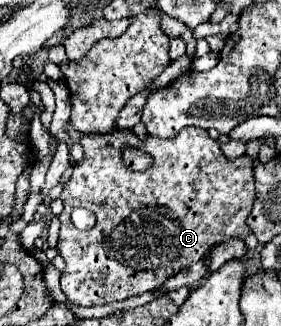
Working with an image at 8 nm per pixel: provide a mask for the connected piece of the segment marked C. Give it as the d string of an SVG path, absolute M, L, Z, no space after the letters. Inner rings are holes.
M183 128L175 138L157 138L157 136L151 136L147 134L145 140L141 140L133 130L115 130L107 132L107 134L85 134L81 138L81 146L85 150L85 160L81 164L73 164L73 174L71 178L65 182L65 188L63 188L63 194L61 194L61 200L65 204L65 210L61 212L59 220L61 220L61 234L59 234L59 242L57 242L57 250L59 254L65 258L65 270L61 274L61 290L65 292L65 296L77 304L77 306L97 306L97 304L109 304L109 302L117 302L117 300L125 300L125 298L131 298L131 296L137 296L137 294L143 294L143 292L149 292L149 290L155 290L155 288L161 288L163 282L167 278L171 278L173 274L177 274L179 270L187 268L189 264L195 264L199 260L203 260L205 252L209 250L209 246L215 246L217 242L223 242L225 238L247 238L251 234L249 226L247 226L247 216L251 214L251 208L253 208L253 202L255 202L255 186L253 186L253 160L243 154L243 156L237 156L237 158L227 158L223 156L221 152L221 144L219 140L213 140L209 138L207 130L201 130L201 128ZM123 144L131 144L131 146L143 146L143 150L147 154L153 156L153 166L149 172L131 172L131 170L125 170L123 162L121 162L121 154L119 154L119 146ZM77 206L83 206L87 210L91 210L95 216L97 216L97 224L91 228L91 230L77 230L73 224L71 224L71 212L77 208Z

